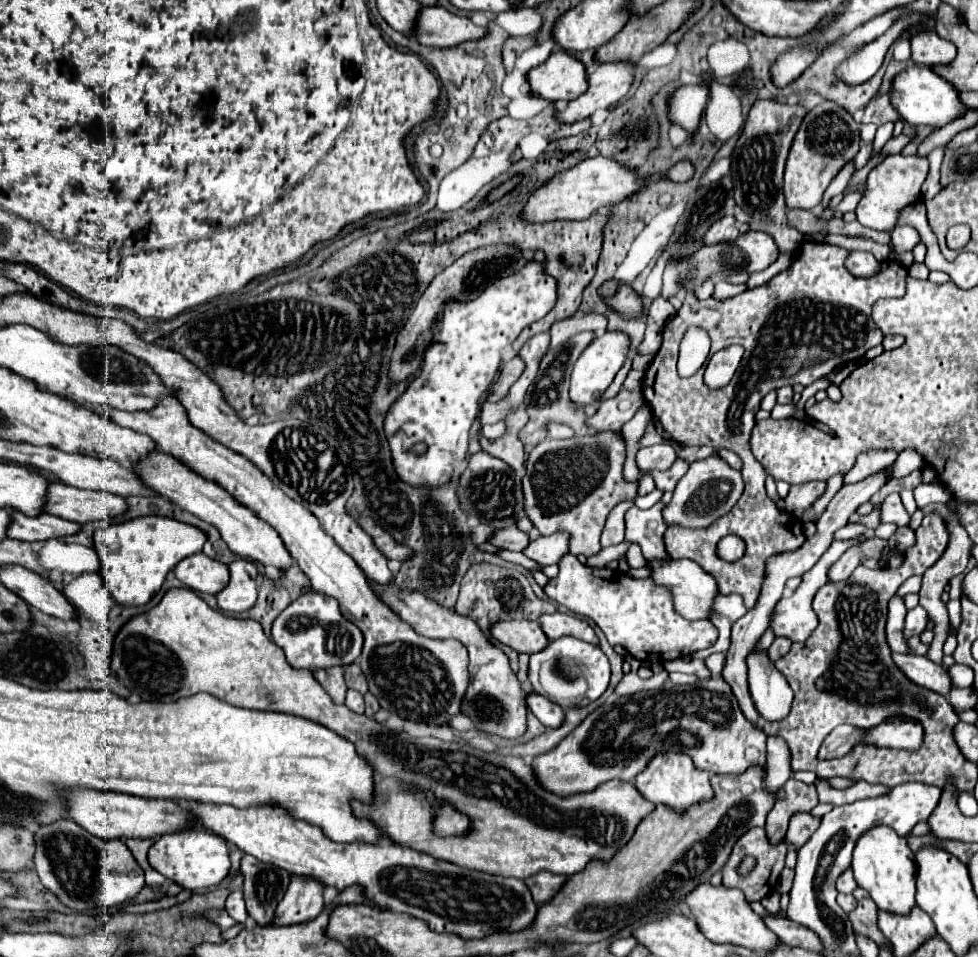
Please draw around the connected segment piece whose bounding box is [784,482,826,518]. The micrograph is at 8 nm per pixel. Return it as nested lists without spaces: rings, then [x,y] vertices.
[[[806,482],[806,486],[790,486],[788,496],[784,498],[786,512],[796,518],[802,518],[802,512],[824,492],[826,482]]]

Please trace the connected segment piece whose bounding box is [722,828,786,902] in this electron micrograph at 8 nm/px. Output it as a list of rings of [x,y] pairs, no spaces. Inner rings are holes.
[[[752,828],[748,830],[746,834],[742,834],[742,838],[738,838],[738,842],[734,844],[734,850],[728,858],[728,862],[724,864],[722,868],[722,884],[724,886],[730,886],[730,888],[740,888],[746,896],[748,902],[756,902],[756,900],[762,900],[766,894],[770,894],[776,884],[778,884],[778,878],[780,878],[780,872],[784,868],[784,856],[786,856],[786,844],[770,844],[770,840],[766,838],[766,830],[764,828]],[[750,854],[756,858],[756,868],[748,874],[748,876],[738,876],[736,868],[740,864],[740,860]]]

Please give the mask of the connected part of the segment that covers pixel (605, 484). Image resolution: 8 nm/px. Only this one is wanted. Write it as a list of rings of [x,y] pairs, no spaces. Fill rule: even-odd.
[[[598,432],[594,436],[574,436],[568,440],[544,440],[532,448],[528,454],[526,462],[526,476],[522,480],[522,490],[524,490],[524,510],[530,522],[538,528],[540,534],[554,534],[554,532],[566,532],[570,534],[570,554],[578,556],[592,556],[596,554],[600,546],[600,534],[606,522],[606,516],[610,510],[624,502],[624,500],[634,500],[636,498],[636,488],[642,476],[650,474],[656,482],[656,488],[662,492],[672,492],[676,482],[684,476],[689,468],[689,464],[678,458],[673,466],[666,471],[638,472],[638,480],[626,482],[624,478],[624,460],[626,460],[626,440],[622,432]]]

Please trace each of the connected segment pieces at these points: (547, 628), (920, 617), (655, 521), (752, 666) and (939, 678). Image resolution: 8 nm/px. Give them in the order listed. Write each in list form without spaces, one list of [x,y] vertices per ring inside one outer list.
[[[562,612],[544,614],[540,618],[540,626],[550,640],[558,640],[562,636],[574,636],[574,638],[580,638],[580,640],[596,644],[596,646],[600,644],[592,626],[586,620],[572,616],[572,614],[562,614]]]
[[[916,606],[912,610],[908,610],[906,614],[906,624],[904,624],[904,638],[910,636],[918,636],[928,624],[928,614],[922,606]]]
[[[658,502],[648,510],[632,506],[626,512],[626,542],[638,544],[644,558],[668,558],[664,552],[664,532],[666,524],[662,518],[664,504]]]
[[[758,644],[746,656],[748,666],[748,684],[756,710],[764,720],[782,720],[790,712],[792,688],[786,678],[776,670],[774,662],[768,658],[766,650],[760,650]]]
[[[892,654],[894,664],[914,682],[916,686],[934,690],[942,696],[950,694],[950,676],[948,672],[940,666],[930,662],[926,656],[910,656],[910,654]]]

